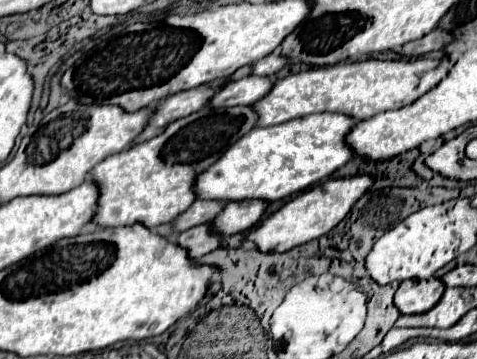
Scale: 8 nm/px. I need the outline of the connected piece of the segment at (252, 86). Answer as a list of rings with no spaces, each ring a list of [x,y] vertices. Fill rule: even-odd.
[[[246,76],[240,80],[230,80],[218,94],[210,100],[210,106],[236,106],[236,104],[254,104],[260,100],[260,96],[266,96],[270,88],[274,86],[274,80],[262,78],[262,76]]]

